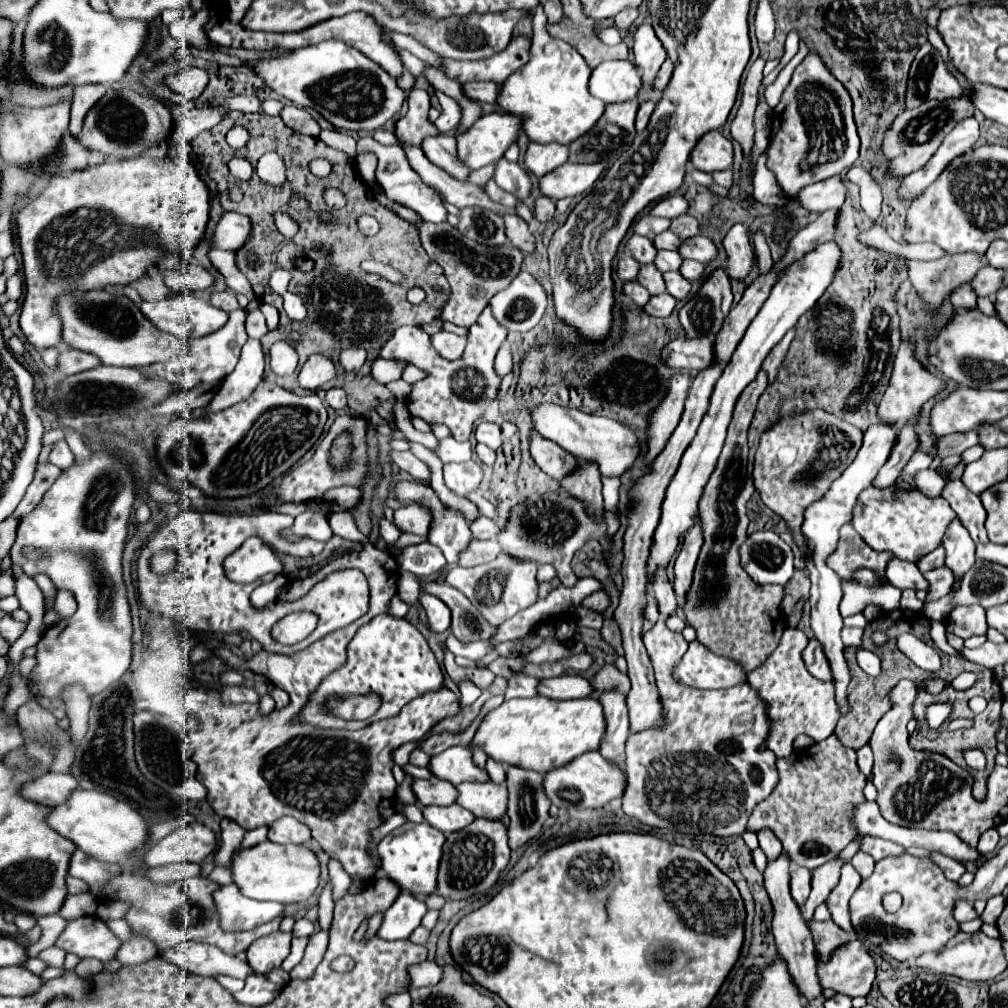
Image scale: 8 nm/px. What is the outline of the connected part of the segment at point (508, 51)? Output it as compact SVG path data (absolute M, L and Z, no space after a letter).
M515 36L511 44L485 60L447 60L441 58L445 74L461 84L473 81L489 81L503 84L507 76L523 68L529 60L531 38L529 36Z

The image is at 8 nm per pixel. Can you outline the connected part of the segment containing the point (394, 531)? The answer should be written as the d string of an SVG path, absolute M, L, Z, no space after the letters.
M381 516L379 520L377 520L377 526L380 536L383 539L386 539L384 541L387 543L393 544L400 536L400 531L398 530L398 528L393 526L393 524L391 524L391 522L387 520L387 518L383 518L383 516Z

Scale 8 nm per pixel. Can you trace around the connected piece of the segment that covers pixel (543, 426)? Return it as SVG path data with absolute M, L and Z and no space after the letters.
M553 402L531 404L529 416L531 416L533 428L541 436L557 442L563 450L567 450L567 452L571 452L579 458L597 462L603 476L621 476L627 468L633 466L635 458L639 456L639 446L637 446L635 434L615 420L593 416L593 414L581 412L577 408L559 406L559 404L553 404Z

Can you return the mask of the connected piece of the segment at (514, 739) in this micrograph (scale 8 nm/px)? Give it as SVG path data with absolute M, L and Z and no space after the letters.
M543 696L513 698L491 710L477 728L469 750L481 748L489 758L503 766L517 766L523 770L549 772L551 768L571 762L575 756L597 750L603 736L605 718L603 706L597 698L551 700Z

